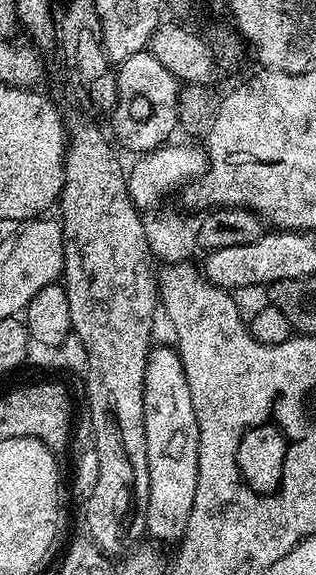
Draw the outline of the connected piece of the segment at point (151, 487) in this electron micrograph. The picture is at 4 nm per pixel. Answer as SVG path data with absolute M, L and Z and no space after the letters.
M151 348L144 371L144 443L148 455L148 507L146 508L146 531L155 542L181 542L186 533L188 515L192 515L192 503L196 500L196 479L198 478L198 444L200 431L196 411L192 407L192 395L188 379L184 375L182 361L177 348Z

